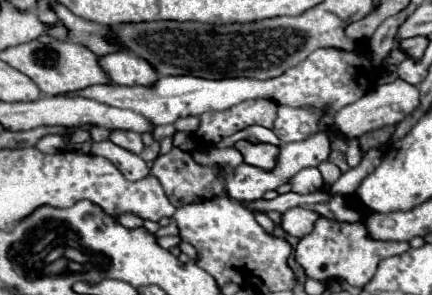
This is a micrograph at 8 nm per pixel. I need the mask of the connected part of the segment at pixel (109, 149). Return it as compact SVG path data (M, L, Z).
M108 140L106 142L92 142L90 154L108 158L122 172L122 176L126 180L136 182L136 180L142 180L142 178L146 178L150 174L150 168L146 166L146 162L140 156L136 156L136 154L108 142Z

